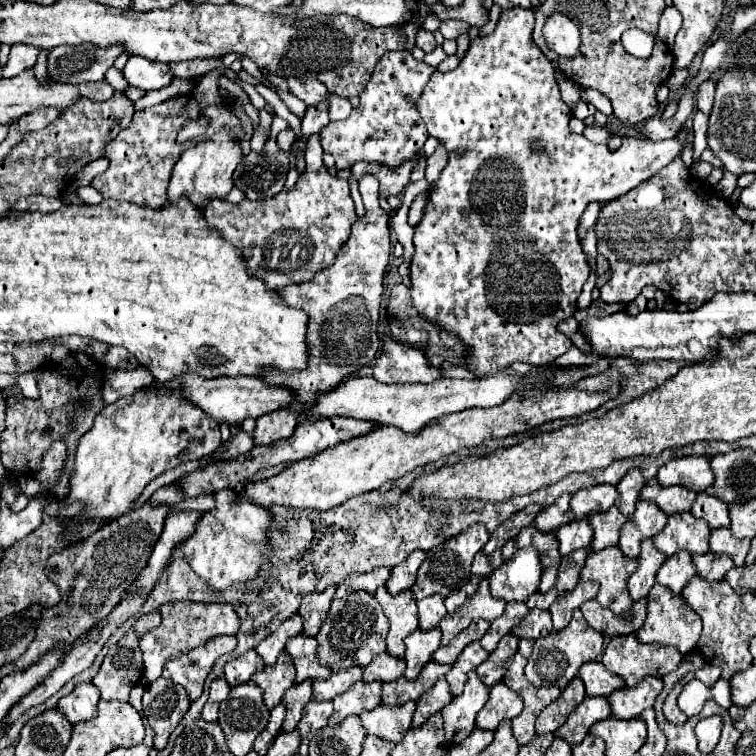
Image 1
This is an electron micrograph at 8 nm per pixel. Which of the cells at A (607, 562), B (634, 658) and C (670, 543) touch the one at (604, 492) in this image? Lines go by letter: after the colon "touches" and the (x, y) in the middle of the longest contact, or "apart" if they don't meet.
A: apart
B: apart
C: apart

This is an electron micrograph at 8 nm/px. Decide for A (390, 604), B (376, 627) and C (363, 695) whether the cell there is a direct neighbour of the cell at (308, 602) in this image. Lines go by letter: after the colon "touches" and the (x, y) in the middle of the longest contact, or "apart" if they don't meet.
A: apart
B: touches (324, 617)
C: apart

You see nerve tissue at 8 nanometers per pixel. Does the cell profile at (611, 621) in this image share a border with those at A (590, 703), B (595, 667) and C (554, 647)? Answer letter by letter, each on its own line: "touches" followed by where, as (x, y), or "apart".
A: apart
B: apart
C: touches (590, 623)

